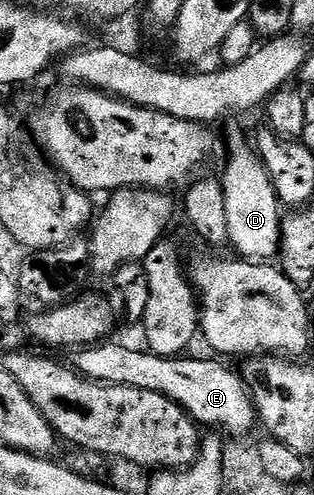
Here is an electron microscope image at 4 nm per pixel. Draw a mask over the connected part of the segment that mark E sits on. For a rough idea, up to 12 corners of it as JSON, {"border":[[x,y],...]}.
{"border":[[107,340],[74,365],[163,393],[196,423],[245,434],[253,397],[220,359],[161,357]]}

